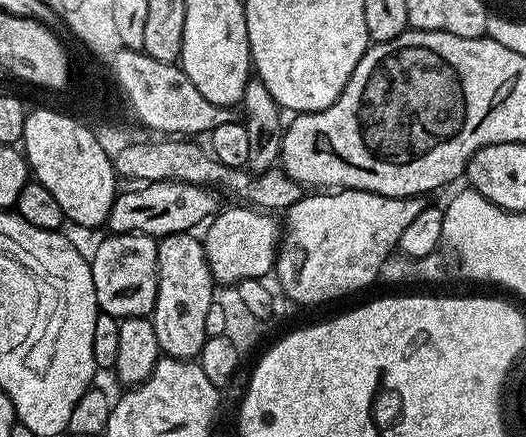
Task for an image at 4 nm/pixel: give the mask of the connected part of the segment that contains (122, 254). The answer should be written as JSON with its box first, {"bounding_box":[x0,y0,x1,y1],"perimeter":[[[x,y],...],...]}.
{"bounding_box":[91,232,157,318],"perimeter":[[[119,232],[116,234],[106,235],[106,240],[101,240],[94,250],[93,256],[91,252],[91,267],[93,269],[93,281],[95,282],[95,298],[100,311],[111,314],[118,318],[127,316],[149,316],[155,306],[155,298],[157,297],[157,240],[152,236],[140,236],[137,232]]]}

